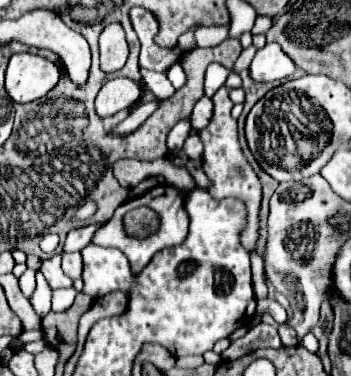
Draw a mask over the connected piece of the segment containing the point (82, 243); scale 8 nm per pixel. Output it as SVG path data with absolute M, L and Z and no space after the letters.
M96 223L83 228L75 228L71 230L67 235L63 251L81 251L84 247L91 243L91 239L95 231L102 225L103 224Z

